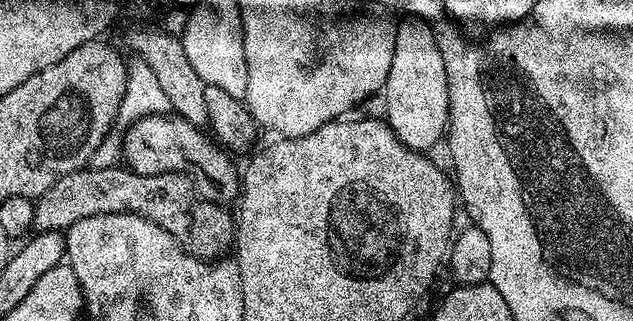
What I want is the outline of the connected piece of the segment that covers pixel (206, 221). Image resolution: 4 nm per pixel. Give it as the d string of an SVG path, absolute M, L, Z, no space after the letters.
M122 166L88 167L60 178L46 190L46 194L37 197L33 207L32 228L35 233L66 232L82 218L134 213L166 230L188 256L209 262L223 257L235 237L233 215L228 214L223 205L201 199L192 184L176 173L138 175Z

